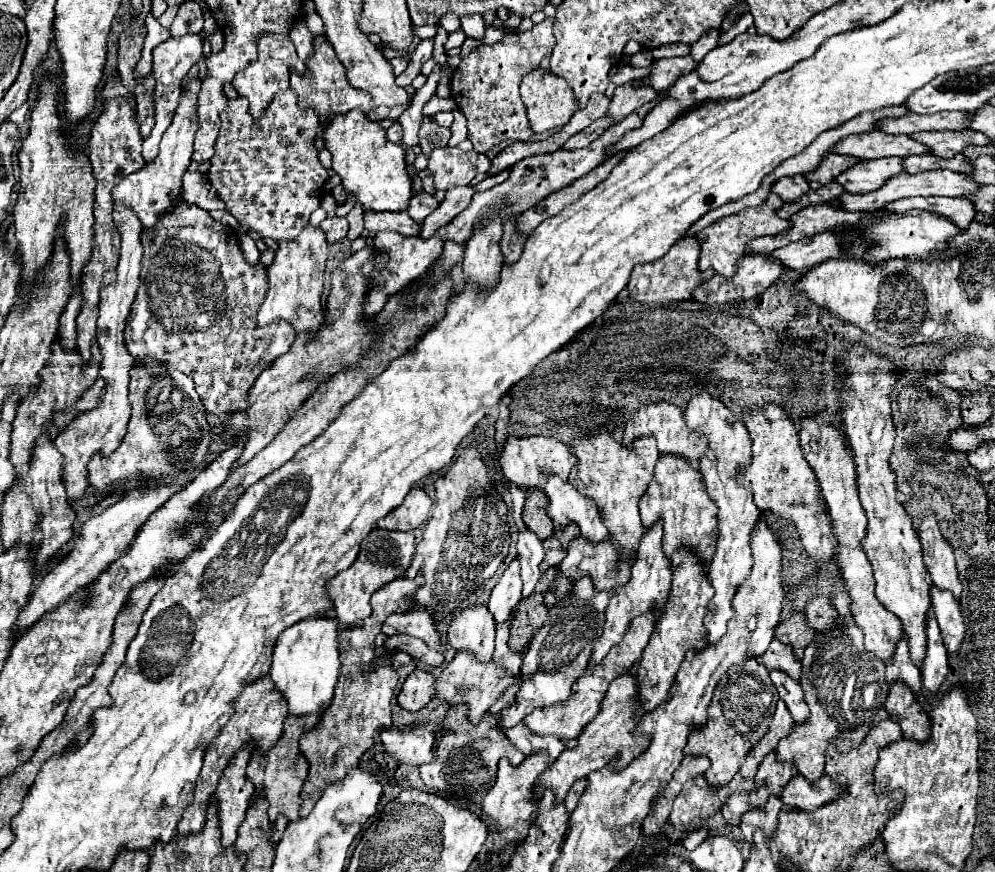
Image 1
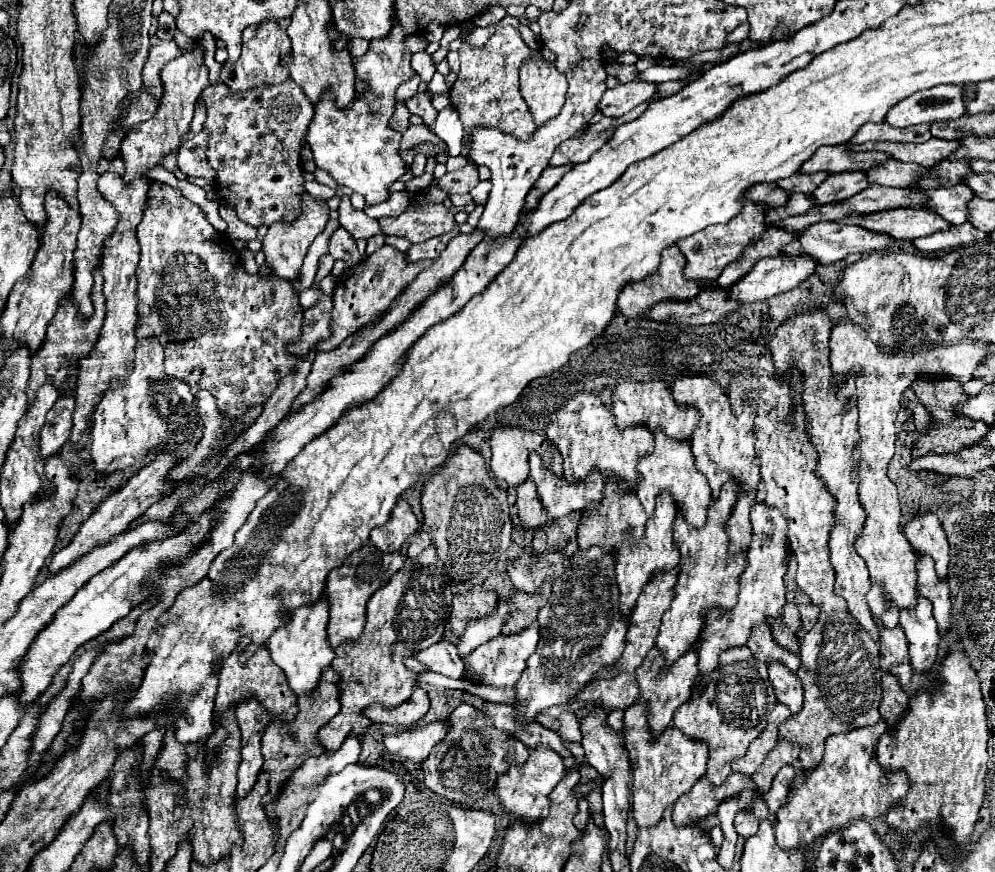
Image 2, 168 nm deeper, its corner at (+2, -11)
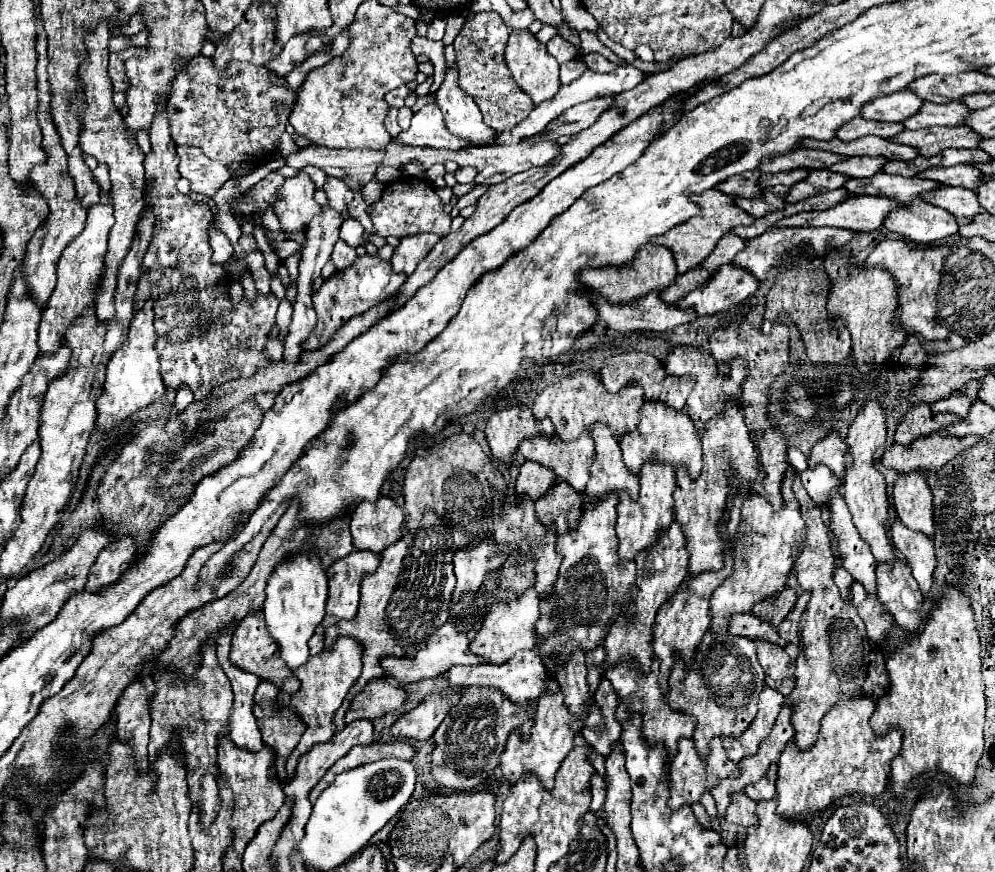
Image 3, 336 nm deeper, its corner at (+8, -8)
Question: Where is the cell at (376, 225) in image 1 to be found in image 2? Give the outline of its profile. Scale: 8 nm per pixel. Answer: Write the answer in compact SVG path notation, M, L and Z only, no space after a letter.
M349 196L341 198L339 206L339 224L345 226L355 240L369 240L375 234L381 234L381 224L375 218L369 218L365 212L359 212L351 206Z

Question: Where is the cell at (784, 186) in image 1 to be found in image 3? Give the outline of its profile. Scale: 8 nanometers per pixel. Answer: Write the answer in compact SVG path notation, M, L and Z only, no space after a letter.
M759 171L755 173L741 173L739 177L727 177L727 181L723 181L723 185L717 185L715 189L721 193L727 193L731 197L739 195L739 197L757 197L761 193L761 187L757 185L759 179Z

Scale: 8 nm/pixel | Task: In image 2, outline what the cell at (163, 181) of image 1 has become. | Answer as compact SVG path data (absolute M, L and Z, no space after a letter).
M197 46L195 52L185 52L171 60L163 72L161 72L161 80L163 80L163 98L159 102L157 108L157 116L153 116L153 120L147 120L143 124L139 124L137 128L129 130L125 136L125 140L121 142L121 158L125 162L125 174L123 180L127 184L131 184L131 180L135 178L147 178L145 172L161 166L163 158L169 154L179 152L179 146L183 144L185 136L191 132L191 120L193 120L193 106L197 102L197 98L201 96L201 92L209 86L209 78L207 78L207 68L203 64L203 50Z

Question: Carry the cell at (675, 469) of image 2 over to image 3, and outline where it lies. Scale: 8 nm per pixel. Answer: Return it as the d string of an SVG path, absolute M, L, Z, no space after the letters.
M643 401L643 409L639 413L639 425L631 433L623 433L621 437L621 451L623 461L627 469L633 473L639 473L641 465L645 461L653 463L669 463L675 469L681 465L687 465L691 477L699 477L699 471L703 467L701 461L701 437L695 429L689 413L685 409L671 409L669 405L663 405L661 401Z

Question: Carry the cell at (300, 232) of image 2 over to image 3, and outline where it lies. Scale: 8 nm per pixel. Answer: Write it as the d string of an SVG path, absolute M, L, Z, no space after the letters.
M303 169L297 171L295 177L285 179L279 187L279 201L275 203L275 213L283 231L303 231L303 227L321 213L313 193L315 185Z

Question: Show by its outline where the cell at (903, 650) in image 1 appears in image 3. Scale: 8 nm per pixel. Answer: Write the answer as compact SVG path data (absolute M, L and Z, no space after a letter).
M853 581L851 585L851 601L867 627L867 637L875 643L883 643L885 633L891 629L893 623L893 617L887 613L887 607L875 595L869 595L865 587L857 581Z

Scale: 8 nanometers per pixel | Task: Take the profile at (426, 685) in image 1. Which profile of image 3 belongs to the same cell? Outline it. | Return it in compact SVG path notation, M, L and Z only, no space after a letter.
M375 679L369 681L361 693L353 697L349 705L349 713L345 713L345 723L355 719L377 719L383 717L387 711L401 709L405 701L405 691L395 685L395 681Z

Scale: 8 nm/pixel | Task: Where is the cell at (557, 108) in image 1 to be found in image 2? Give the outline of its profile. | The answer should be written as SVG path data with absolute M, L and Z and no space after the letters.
M529 58L519 70L521 96L537 126L557 116L565 104L567 80L557 68L543 58Z

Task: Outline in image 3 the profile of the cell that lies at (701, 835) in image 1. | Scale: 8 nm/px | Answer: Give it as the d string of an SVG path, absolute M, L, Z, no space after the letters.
M744 792L732 794L731 803L727 807L727 821L737 825L757 824L756 805L757 803L747 797Z

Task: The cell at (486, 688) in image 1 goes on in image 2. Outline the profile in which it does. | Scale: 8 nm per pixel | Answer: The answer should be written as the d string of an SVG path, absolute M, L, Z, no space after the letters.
M537 622L531 624L529 628L525 628L519 634L511 634L511 636L497 636L495 640L475 648L469 656L463 658L465 662L465 670L467 670L467 680L473 684L485 684L485 686L515 686L517 680L521 678L523 670L527 668L527 658L537 650L537 642L539 642L539 626Z

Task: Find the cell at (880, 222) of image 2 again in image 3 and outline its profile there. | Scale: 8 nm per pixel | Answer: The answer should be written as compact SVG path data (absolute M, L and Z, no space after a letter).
M851 195L847 201L827 209L827 211L809 211L809 213L797 213L791 217L785 217L783 221L777 221L773 227L843 227L849 231L863 231L871 233L879 229L885 221L885 217L893 211L899 209L901 203L887 199L887 197L873 197L873 195Z

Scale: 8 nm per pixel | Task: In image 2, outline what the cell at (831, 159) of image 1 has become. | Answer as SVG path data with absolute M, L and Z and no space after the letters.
M797 172L797 176L789 176L785 180L779 180L777 184L783 188L783 190L789 190L789 192L803 192L807 196L811 196L811 192L817 190L817 186L829 176L829 172L817 172L817 174L801 174Z

